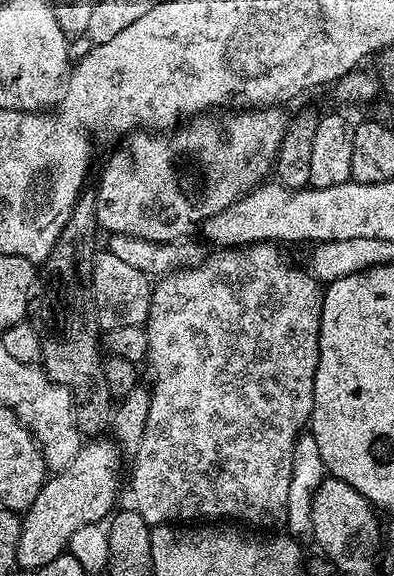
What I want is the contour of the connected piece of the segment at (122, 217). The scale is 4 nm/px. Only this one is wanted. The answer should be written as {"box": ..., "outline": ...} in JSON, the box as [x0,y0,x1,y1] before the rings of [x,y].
{"box":[95,107,289,243],"outline":[[[256,107],[254,109],[235,109],[230,113],[223,113],[220,119],[214,119],[214,114],[200,113],[190,121],[184,122],[178,129],[170,133],[155,133],[150,131],[136,131],[124,138],[118,144],[119,147],[111,155],[111,160],[107,163],[107,168],[103,171],[103,176],[99,179],[99,187],[95,191],[95,204],[97,205],[97,221],[100,228],[108,236],[128,235],[133,238],[143,238],[145,241],[157,243],[178,243],[186,240],[192,233],[198,232],[203,223],[211,217],[216,217],[222,210],[229,209],[237,200],[249,194],[256,187],[264,182],[272,174],[276,166],[276,159],[281,149],[282,139],[288,129],[289,115],[286,110],[279,107]]]}

